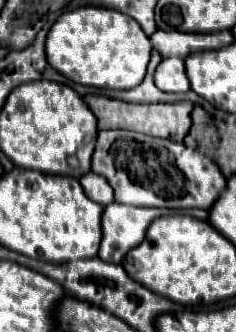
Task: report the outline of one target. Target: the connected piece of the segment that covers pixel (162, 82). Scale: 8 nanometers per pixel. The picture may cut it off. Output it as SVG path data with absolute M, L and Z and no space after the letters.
M165 58L155 70L155 86L163 92L187 92L189 80L181 58Z

